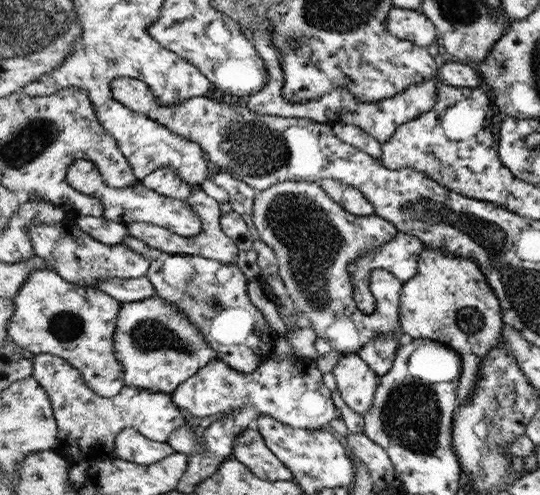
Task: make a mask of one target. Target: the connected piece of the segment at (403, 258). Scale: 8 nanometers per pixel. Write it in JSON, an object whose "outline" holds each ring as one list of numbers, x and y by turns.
{"outline":[[398,231,398,234,391,239,391,242,385,243,378,250,367,251,367,255,361,255,355,259,354,264,350,266,350,272,354,282,354,300,357,302,359,310,367,315,372,314,376,310,376,301,369,289,369,276,373,269,387,269,387,272,394,273,403,283,407,282,407,280,411,280,417,274,417,260,419,260,421,252,425,249,425,243,421,239]]}

